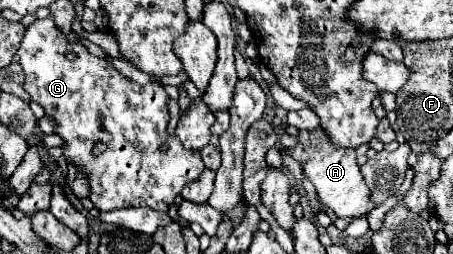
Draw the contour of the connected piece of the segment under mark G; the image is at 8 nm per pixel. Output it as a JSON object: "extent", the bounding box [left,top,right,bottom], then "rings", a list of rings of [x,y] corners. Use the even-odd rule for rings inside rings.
{"extent":[17,16,205,212],"rings":[[[53,16],[45,20],[35,20],[17,50],[19,64],[25,72],[25,90],[33,102],[43,106],[45,116],[55,120],[55,134],[63,138],[63,156],[71,162],[77,172],[85,172],[89,180],[89,200],[99,212],[109,212],[119,206],[149,206],[155,212],[169,212],[169,206],[179,196],[187,182],[199,180],[205,164],[199,150],[185,150],[177,136],[167,134],[167,100],[163,86],[157,82],[139,86],[115,70],[107,60],[93,56],[82,43],[69,42],[65,34],[55,26]],[[67,52],[75,54],[75,60],[65,58]],[[97,142],[105,144],[105,152],[93,154]],[[169,142],[169,150],[161,152],[159,146]]]}

